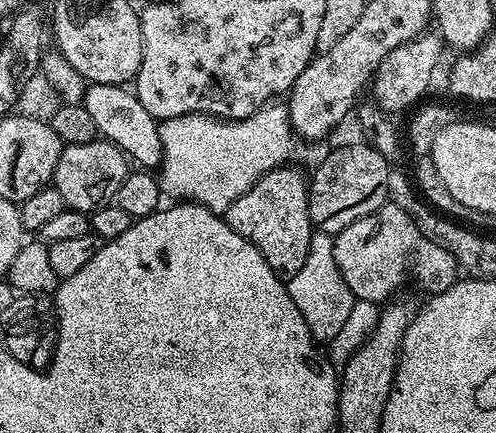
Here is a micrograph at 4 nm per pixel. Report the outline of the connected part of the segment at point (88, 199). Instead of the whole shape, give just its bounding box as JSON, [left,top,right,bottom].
[53,137,129,212]

